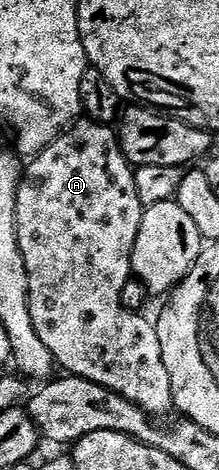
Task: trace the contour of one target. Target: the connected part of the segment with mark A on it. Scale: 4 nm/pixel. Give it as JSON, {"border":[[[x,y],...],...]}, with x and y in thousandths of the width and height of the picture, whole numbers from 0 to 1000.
{"border":[[[365,255],[324,272],[256,294],[205,319],[169,328],[123,347],[105,364],[91,398],[73,411],[73,509],[82,528],[100,536],[100,553],[119,562],[119,596],[128,598],[128,645],[137,647],[137,681],[155,689],[155,706],[174,706],[174,723],[210,732],[237,751],[237,768],[279,789],[352,804],[388,804],[502,834],[571,847],[658,874],[680,885],[712,881],[790,879],[785,819],[776,817],[776,791],[758,791],[758,774],[740,766],[740,732],[721,732],[721,706],[708,691],[658,694],[658,677],[566,653],[548,632],[584,609],[584,591],[607,589],[603,538],[612,536],[612,511],[630,511],[630,485],[648,485],[648,460],[667,440],[648,426],[630,426],[630,400],[621,398],[621,362],[580,332],[548,319],[539,285],[507,266]]]}

